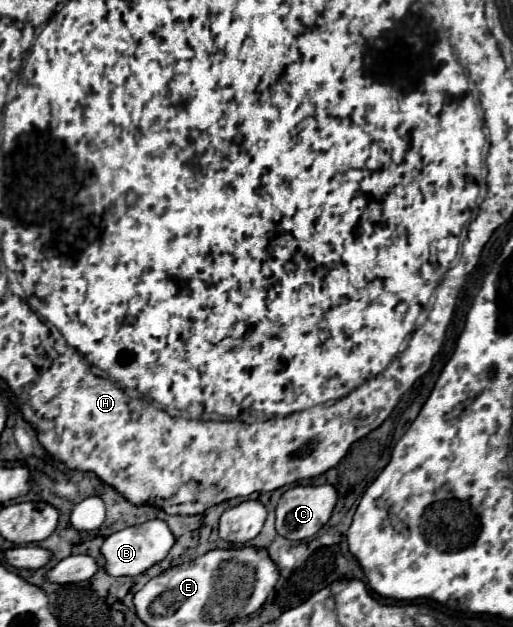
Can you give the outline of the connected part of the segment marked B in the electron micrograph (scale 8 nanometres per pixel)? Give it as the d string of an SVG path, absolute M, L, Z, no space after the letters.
M151 519L141 525L125 527L123 531L117 531L109 535L101 547L101 553L105 557L105 571L113 577L123 577L123 575L141 575L145 573L151 565L163 561L173 547L175 537L169 529L169 525L163 519Z

